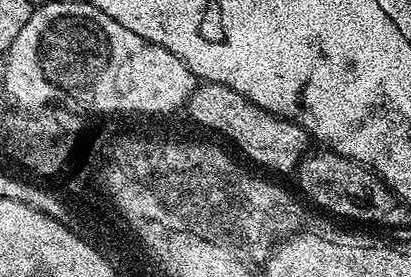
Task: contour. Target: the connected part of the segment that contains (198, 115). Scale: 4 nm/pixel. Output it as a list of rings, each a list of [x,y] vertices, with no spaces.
[[[202,82],[195,85],[194,91],[190,93],[190,99],[186,101],[184,110],[185,113],[190,113],[190,118],[196,125],[203,126],[204,129],[211,130],[214,134],[223,134],[228,141],[235,142],[256,165],[263,166],[266,170],[275,170],[278,174],[286,174],[289,170],[290,173],[297,171],[299,162],[308,154],[306,145],[311,145],[312,142],[306,129],[297,121],[282,118],[278,114],[273,114],[270,110],[252,104],[252,100],[240,96],[240,92],[236,92],[224,84]]]

